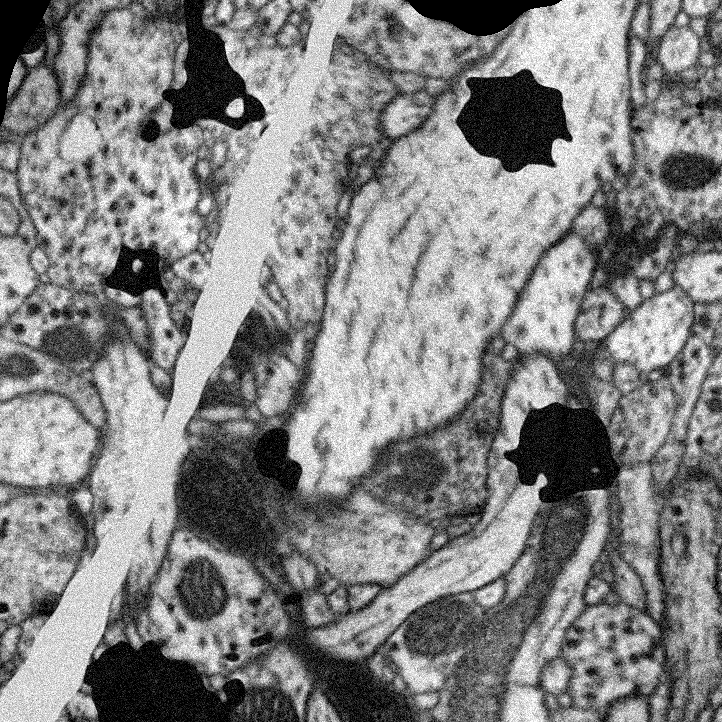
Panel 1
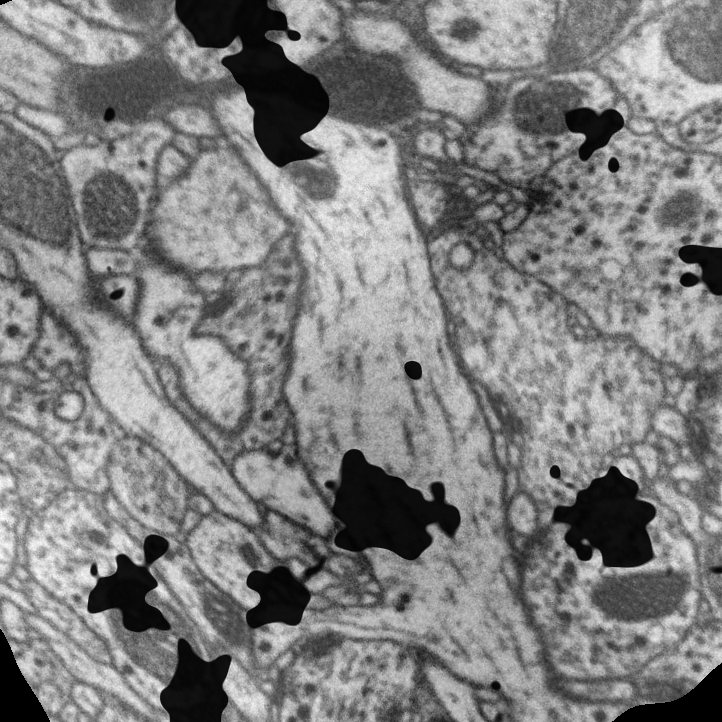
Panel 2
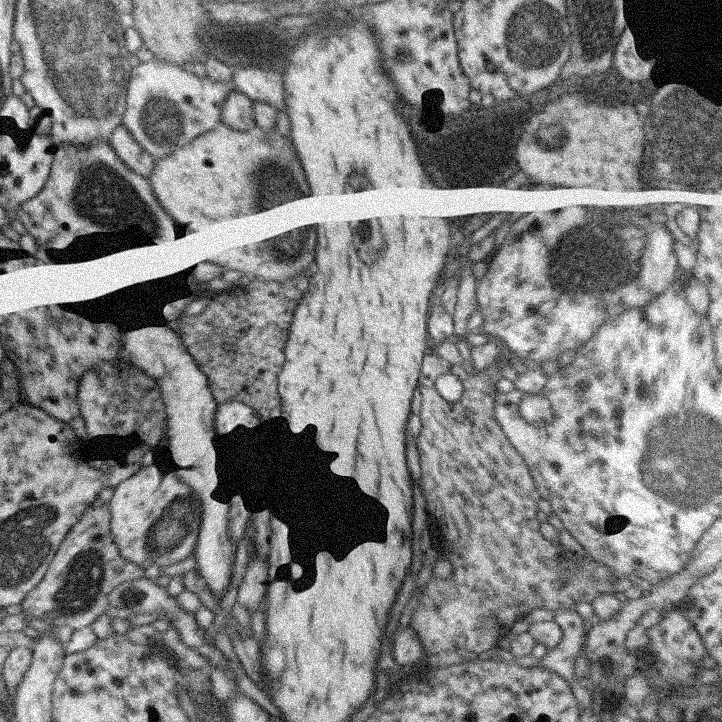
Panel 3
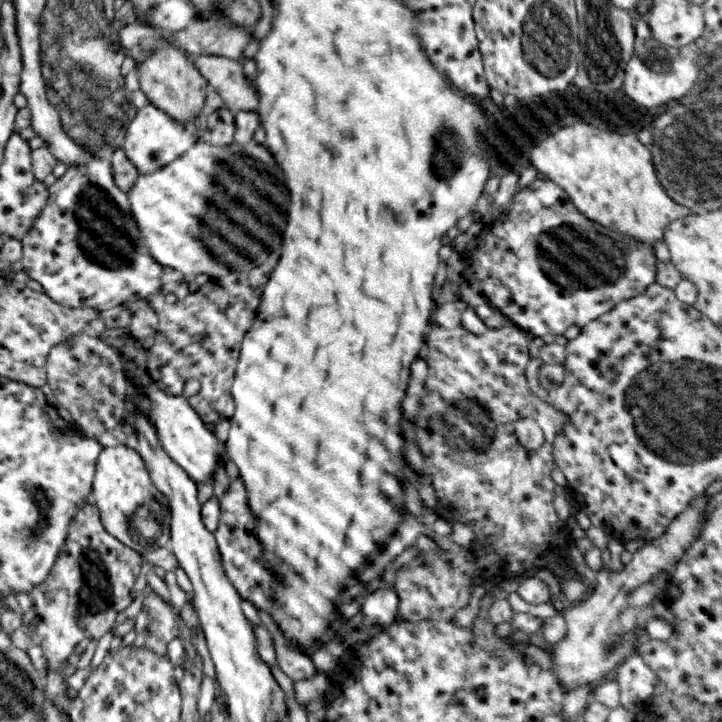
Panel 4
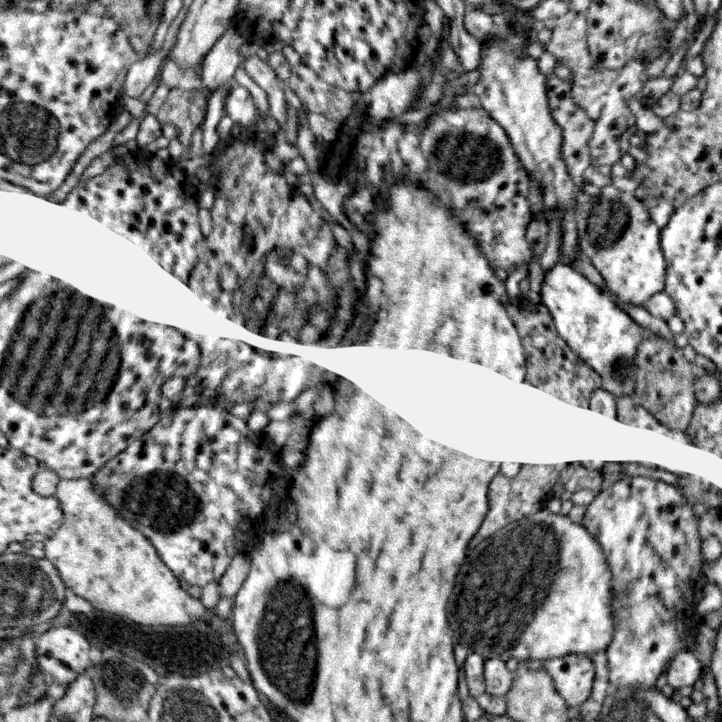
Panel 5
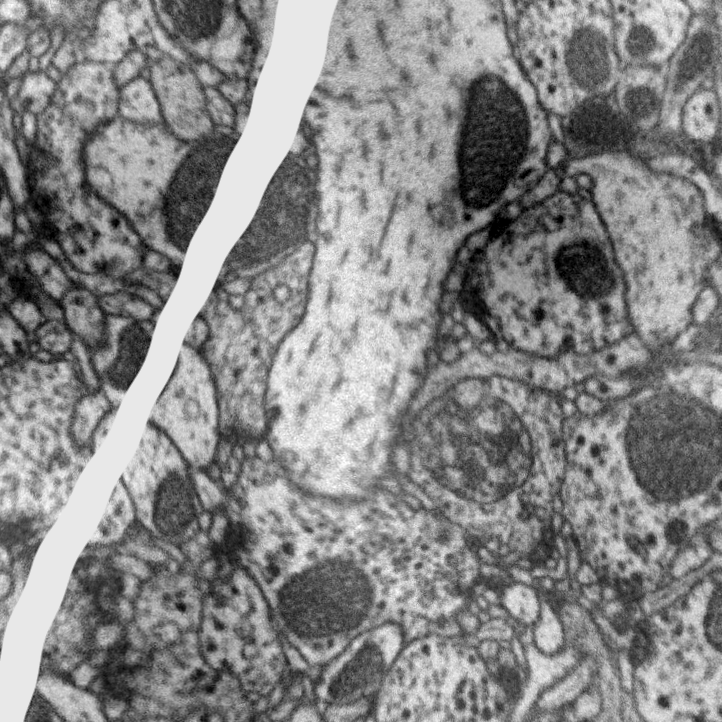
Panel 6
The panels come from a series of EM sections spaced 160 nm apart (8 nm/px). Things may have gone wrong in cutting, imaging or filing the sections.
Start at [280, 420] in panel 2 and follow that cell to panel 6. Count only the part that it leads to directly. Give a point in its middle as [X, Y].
[244, 347]

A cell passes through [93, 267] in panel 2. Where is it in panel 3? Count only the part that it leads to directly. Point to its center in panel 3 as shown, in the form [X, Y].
[133, 156]

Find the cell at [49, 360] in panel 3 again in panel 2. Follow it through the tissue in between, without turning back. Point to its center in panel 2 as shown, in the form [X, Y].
[86, 445]

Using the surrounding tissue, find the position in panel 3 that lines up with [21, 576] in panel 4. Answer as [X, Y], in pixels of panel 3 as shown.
[5, 580]

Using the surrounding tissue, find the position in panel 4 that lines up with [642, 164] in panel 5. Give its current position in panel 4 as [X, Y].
[119, 570]

